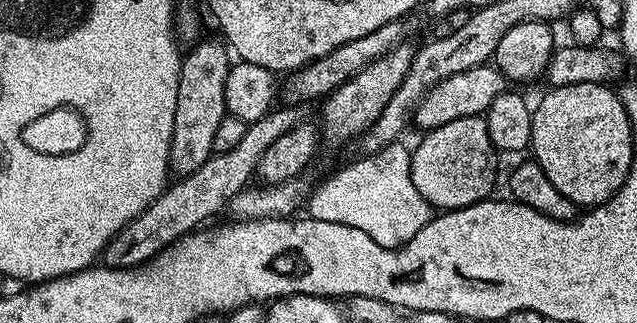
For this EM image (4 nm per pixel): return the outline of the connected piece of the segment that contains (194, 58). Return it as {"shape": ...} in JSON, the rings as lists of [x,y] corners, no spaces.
{"shape":[[[199,41],[183,57],[180,85],[177,87],[176,115],[169,146],[171,171],[178,176],[194,173],[213,155],[212,139],[227,115],[225,84],[232,58],[223,41]]]}

